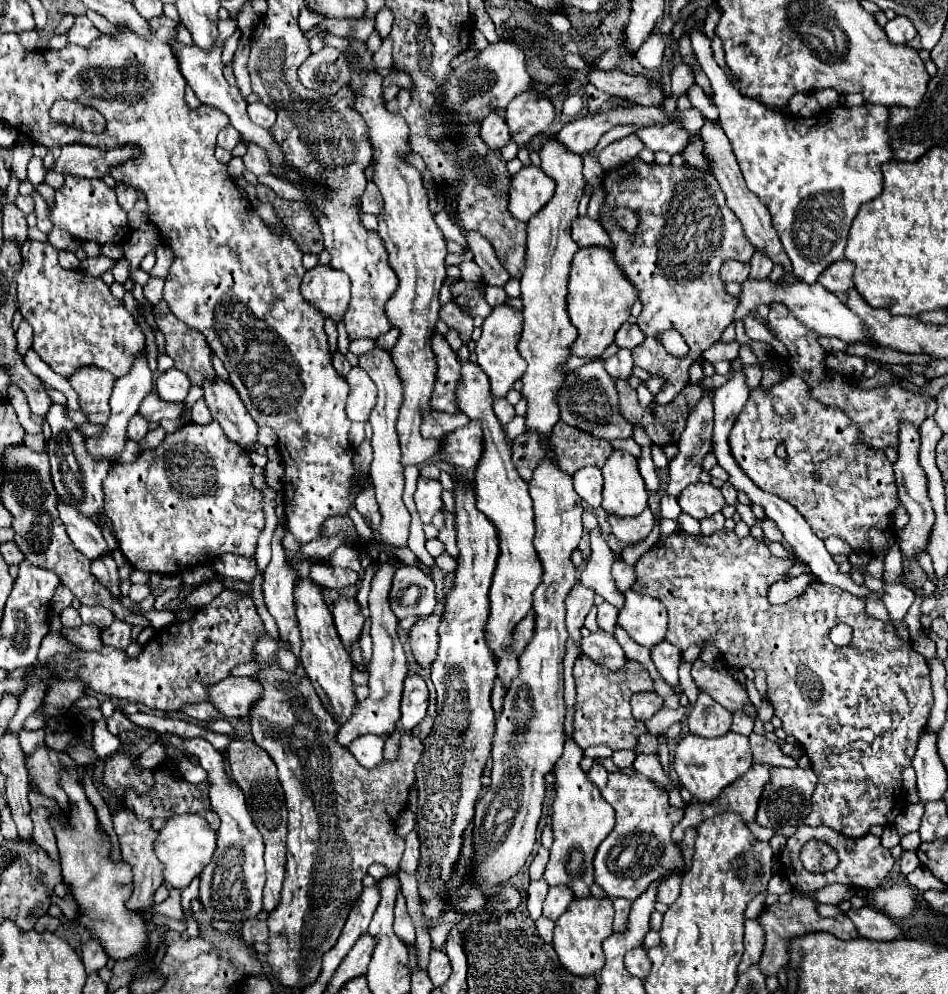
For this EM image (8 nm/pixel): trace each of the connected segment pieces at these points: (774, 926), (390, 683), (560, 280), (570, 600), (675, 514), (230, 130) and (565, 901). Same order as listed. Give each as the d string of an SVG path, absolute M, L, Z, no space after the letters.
M793 898L789 904L773 904L773 906L767 906L761 912L761 916L757 920L765 928L767 942L765 942L765 950L763 950L763 956L759 960L759 966L761 966L765 976L773 976L773 974L779 972L779 968L789 964L789 948L791 948L793 938L799 938L799 936L811 934L811 932L829 932L829 934L837 936L839 940L853 940L853 938L859 936L857 930L855 930L855 924L849 918L823 918L823 916L817 916L815 906L817 904L809 898Z
M383 564L379 572L371 580L371 592L369 592L369 610L371 610L371 638L373 638L373 660L369 664L369 696L361 702L357 702L353 718L347 720L347 724L341 726L339 730L339 742L341 744L351 744L353 736L363 736L367 732L373 734L387 734L391 736L395 730L395 724L401 716L399 704L401 704L401 692L403 692L403 680L407 676L407 660L403 652L403 644L397 634L397 618L391 612L387 594L391 588L391 578L395 574L397 566Z
M547 136L539 150L539 158L543 172L555 180L557 188L553 198L527 222L527 266L521 278L525 328L519 340L519 354L527 362L527 370L521 376L521 396L527 402L525 426L549 440L553 426L559 422L557 394L567 378L563 364L569 360L571 344L577 340L577 328L569 320L565 298L571 258L579 250L571 238L571 222L577 216L577 204L585 192L585 180L581 156L567 152L555 136Z
M579 582L567 594L567 600L565 600L565 608L567 608L567 630L569 630L569 636L577 644L581 644L579 630L583 626L585 616L593 608L593 596L595 596L595 592L591 588L581 586Z
M664 494L663 498L661 499L660 507L662 518L677 520L677 518L679 518L679 514L681 514L681 508L679 508L677 500L666 494Z
M225 126L225 128L217 134L217 146L225 148L225 150L233 150L237 142L239 142L239 132L237 132L233 126Z
M551 886L549 894L547 894L547 900L545 900L545 906L543 906L543 916L549 918L549 920L557 920L567 910L567 906L571 904L573 898L575 896L573 896L571 888Z

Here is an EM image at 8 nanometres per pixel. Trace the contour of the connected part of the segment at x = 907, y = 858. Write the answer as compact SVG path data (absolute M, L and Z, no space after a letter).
M903 851L901 854L901 872L909 874L919 866L919 858L915 851Z

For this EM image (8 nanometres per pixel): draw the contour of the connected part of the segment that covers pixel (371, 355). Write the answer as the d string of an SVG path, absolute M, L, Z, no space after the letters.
M373 348L371 352L367 352L367 358L359 358L359 366L371 376L371 380L377 384L379 388L379 396L375 402L375 410L371 410L369 416L369 424L373 428L373 438L371 438L371 446L373 446L373 464L371 464L371 478L375 484L375 492L377 492L377 502L381 508L381 526L373 532L375 538L379 542L385 542L389 546L407 546L407 536L409 536L409 522L411 516L401 500L403 494L403 468L401 468L401 448L399 448L399 440L397 440L397 432L395 432L395 420L399 416L399 406L403 402L403 388L401 388L401 380L397 376L395 364L391 362L389 352L385 352L383 348Z

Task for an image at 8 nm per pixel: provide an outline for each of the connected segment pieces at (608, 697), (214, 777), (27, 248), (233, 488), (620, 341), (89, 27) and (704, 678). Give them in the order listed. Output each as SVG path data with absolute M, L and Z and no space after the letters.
M581 654L575 660L573 678L577 684L577 700L575 700L575 720L573 720L573 740L581 748L607 744L611 750L633 750L639 736L647 732L645 724L635 720L631 714L631 694L643 690L655 690L655 682L649 672L635 660L627 660L621 672L611 672L595 664L589 656Z
M163 734L163 740L175 746L179 752L189 752L199 758L199 764L207 770L209 782L209 800L211 808L221 818L221 826L217 830L217 850L213 860L201 872L201 888L199 900L203 910L213 920L225 920L233 924L241 924L251 916L257 916L263 910L263 886L265 886L265 864L263 864L263 836L253 824L249 810L245 806L243 790L229 778L221 776L225 772L223 756L215 750L205 738L179 738L173 734Z
M27 240L21 248L23 266L17 274L17 300L23 318L33 326L33 350L39 358L57 374L69 378L71 372L85 366L95 366L111 372L113 376L121 378L131 370L131 358L139 354L145 346L145 334L141 326L131 320L131 312L125 308L123 300L115 298L109 286L87 272L81 270L65 270L61 268L57 256L59 250L49 242L31 242Z
M213 420L211 424L185 424L181 426L177 432L167 434L165 440L155 448L155 450L145 450L139 454L139 458L133 464L115 464L111 466L107 478L103 480L103 490L105 490L105 516L111 520L115 532L117 532L117 540L119 540L119 548L123 550L123 554L127 556L127 560L133 564L135 570L143 570L143 572L155 572L155 574L181 574L187 566L195 566L195 564L205 564L205 562L213 562L215 558L231 552L237 556L245 556L245 558L253 558L255 556L255 548L257 548L257 538L263 532L263 494L259 490L255 490L255 486L251 484L251 476L255 474L263 475L264 468L254 465L249 460L247 452L243 448L239 448L237 444L233 444L231 440L227 440L223 436L221 426Z
M623 324L619 330L617 330L617 334L615 334L615 344L619 346L619 348L629 348L629 350L633 350L633 348L637 348L639 344L643 344L643 340L645 340L645 336L643 336L643 332L639 330L639 326L637 324Z
M77 16L75 24L71 26L71 30L67 32L67 40L75 42L79 46L89 46L95 38L99 38L101 32L91 24L91 20L87 16Z
M701 660L693 662L691 676L693 676L699 690L703 688L713 700L719 700L719 704L723 704L731 712L743 710L745 706L751 704L749 694L747 694L743 684L739 684L737 680L733 680L725 672L713 670L711 666L707 666Z

